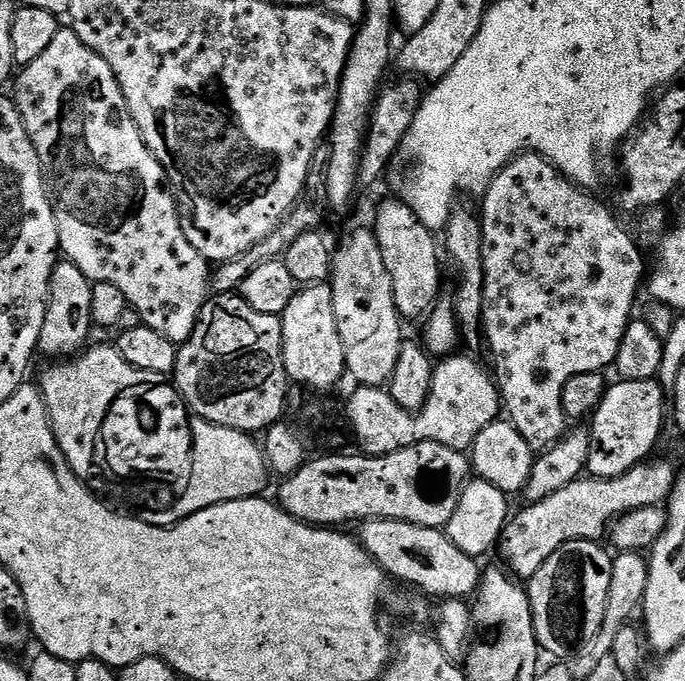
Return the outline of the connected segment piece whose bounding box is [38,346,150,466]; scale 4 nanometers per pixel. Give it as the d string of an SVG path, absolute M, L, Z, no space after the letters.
M115 346L91 348L75 358L49 363L52 365L41 374L40 380L38 379L48 419L52 422L52 432L62 454L72 466L76 466L80 460L80 396L105 396L105 401L111 402L123 392L147 385L150 380L149 373L138 372L134 366L130 366L130 362L122 358Z

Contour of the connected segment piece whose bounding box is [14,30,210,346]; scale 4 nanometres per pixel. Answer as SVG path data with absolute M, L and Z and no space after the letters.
M61 30L58 34L54 34L54 42L50 42L50 46L46 46L44 53L38 54L38 58L34 58L34 62L23 65L22 71L15 77L14 88L15 84L16 109L20 112L22 122L26 126L26 134L40 159L44 184L48 188L48 200L52 203L54 222L58 228L60 252L63 259L69 264L78 266L78 270L82 270L85 278L92 281L93 284L109 284L120 290L126 298L128 306L140 315L143 327L158 330L158 334L162 334L162 338L170 338L170 342L174 345L179 346L186 343L194 334L200 311L204 308L205 300L210 296L210 264L198 254L198 250L194 250L194 246L190 246L190 242L186 242L186 234L180 225L180 209L176 206L175 195L166 183L164 167L146 146L146 142L126 106L126 98L114 78L114 70L110 70L110 66L106 66L103 58L94 54L94 50L90 50L90 46L86 46L86 42L82 42L82 38L78 38L78 34L74 34L70 30Z

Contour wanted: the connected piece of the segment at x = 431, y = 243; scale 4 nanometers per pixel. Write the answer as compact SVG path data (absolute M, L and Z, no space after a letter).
M399 198L391 199L386 201L376 212L376 225L374 225L376 241L382 250L382 262L386 262L386 270L392 279L396 309L399 310L405 321L416 320L419 316L421 319L427 317L437 301L441 299L440 256L442 260L442 252L441 249L440 252L436 249L437 237L430 230L426 230L426 226L422 226L422 222L418 222L414 210L410 210L410 206L406 206Z

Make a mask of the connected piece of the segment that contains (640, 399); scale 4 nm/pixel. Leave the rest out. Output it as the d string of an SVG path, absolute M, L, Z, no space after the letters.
M659 379L622 380L607 385L601 404L590 416L590 454L587 471L598 480L613 480L653 455L664 428L666 397Z

